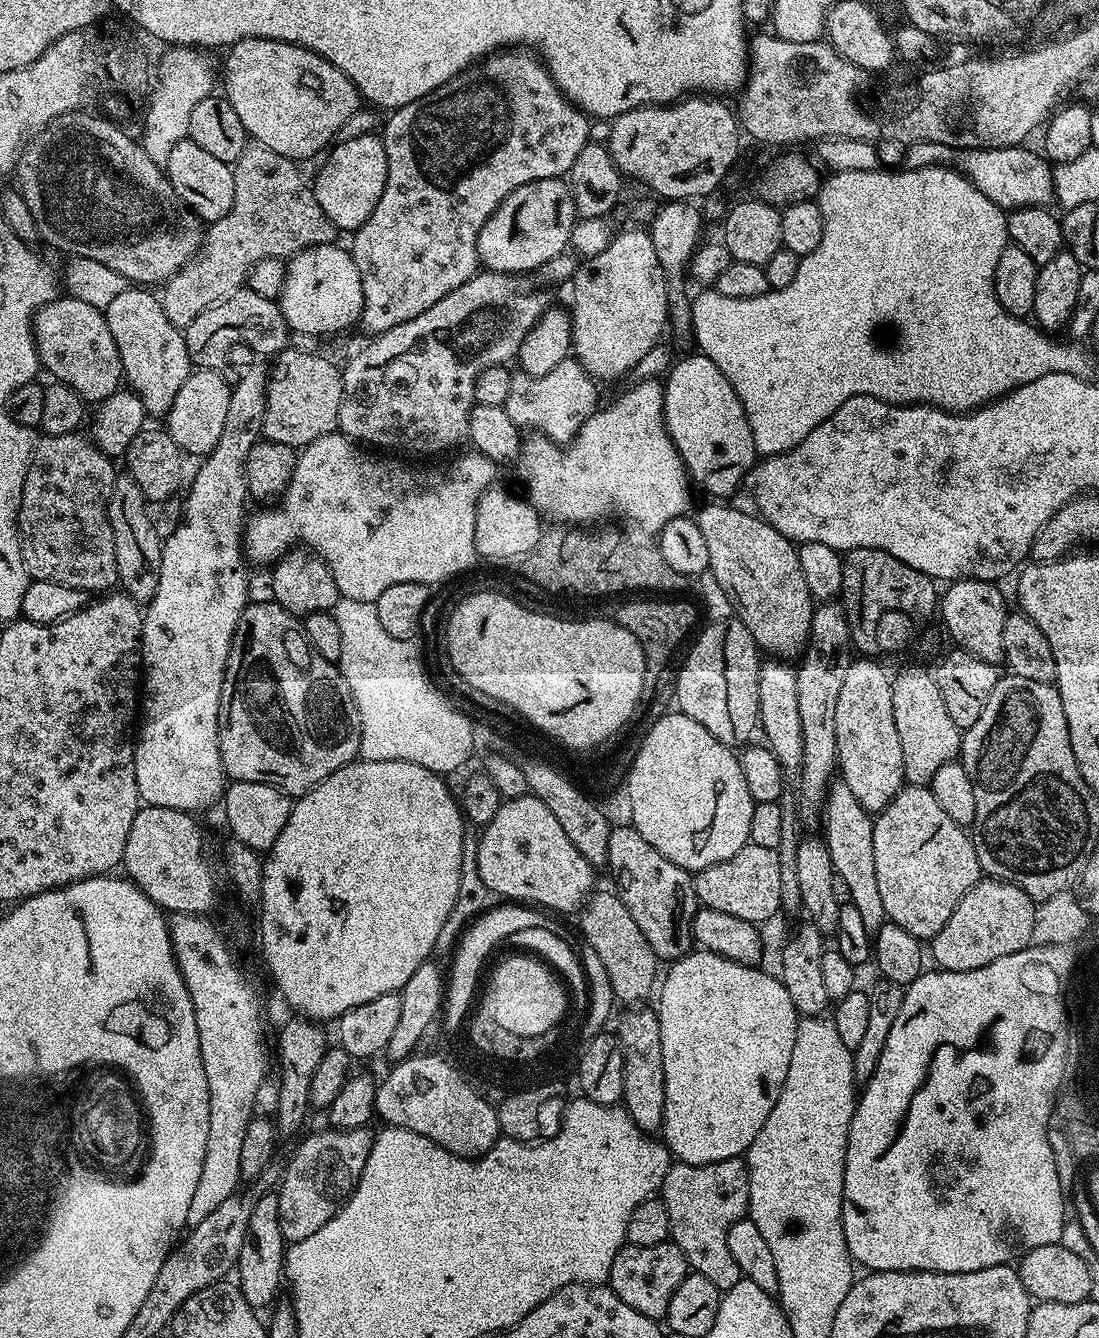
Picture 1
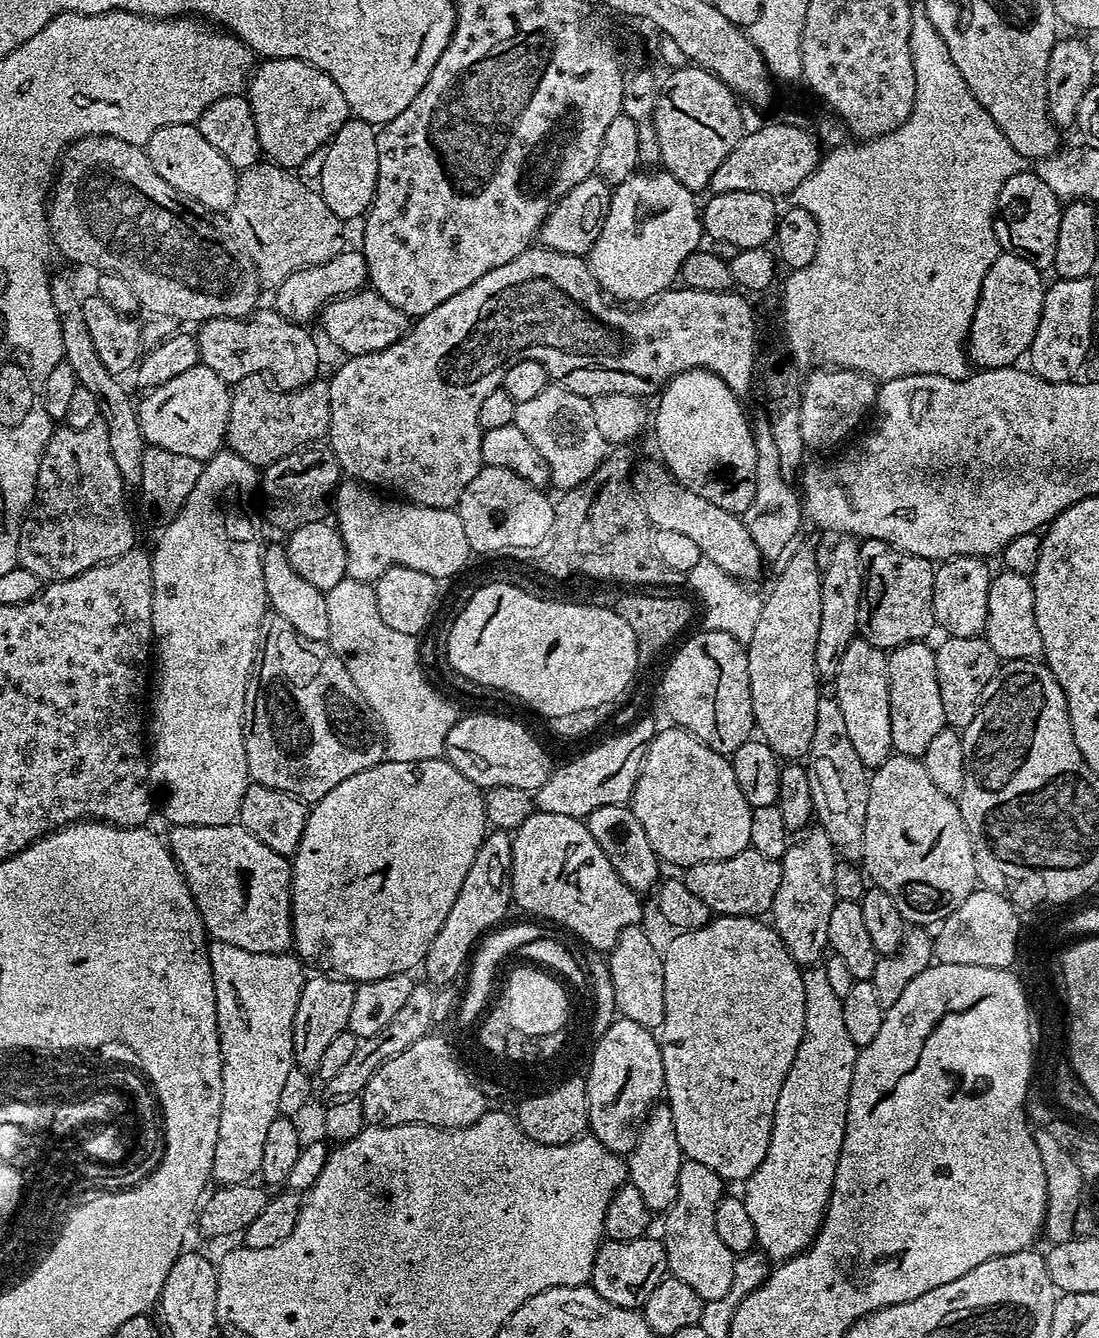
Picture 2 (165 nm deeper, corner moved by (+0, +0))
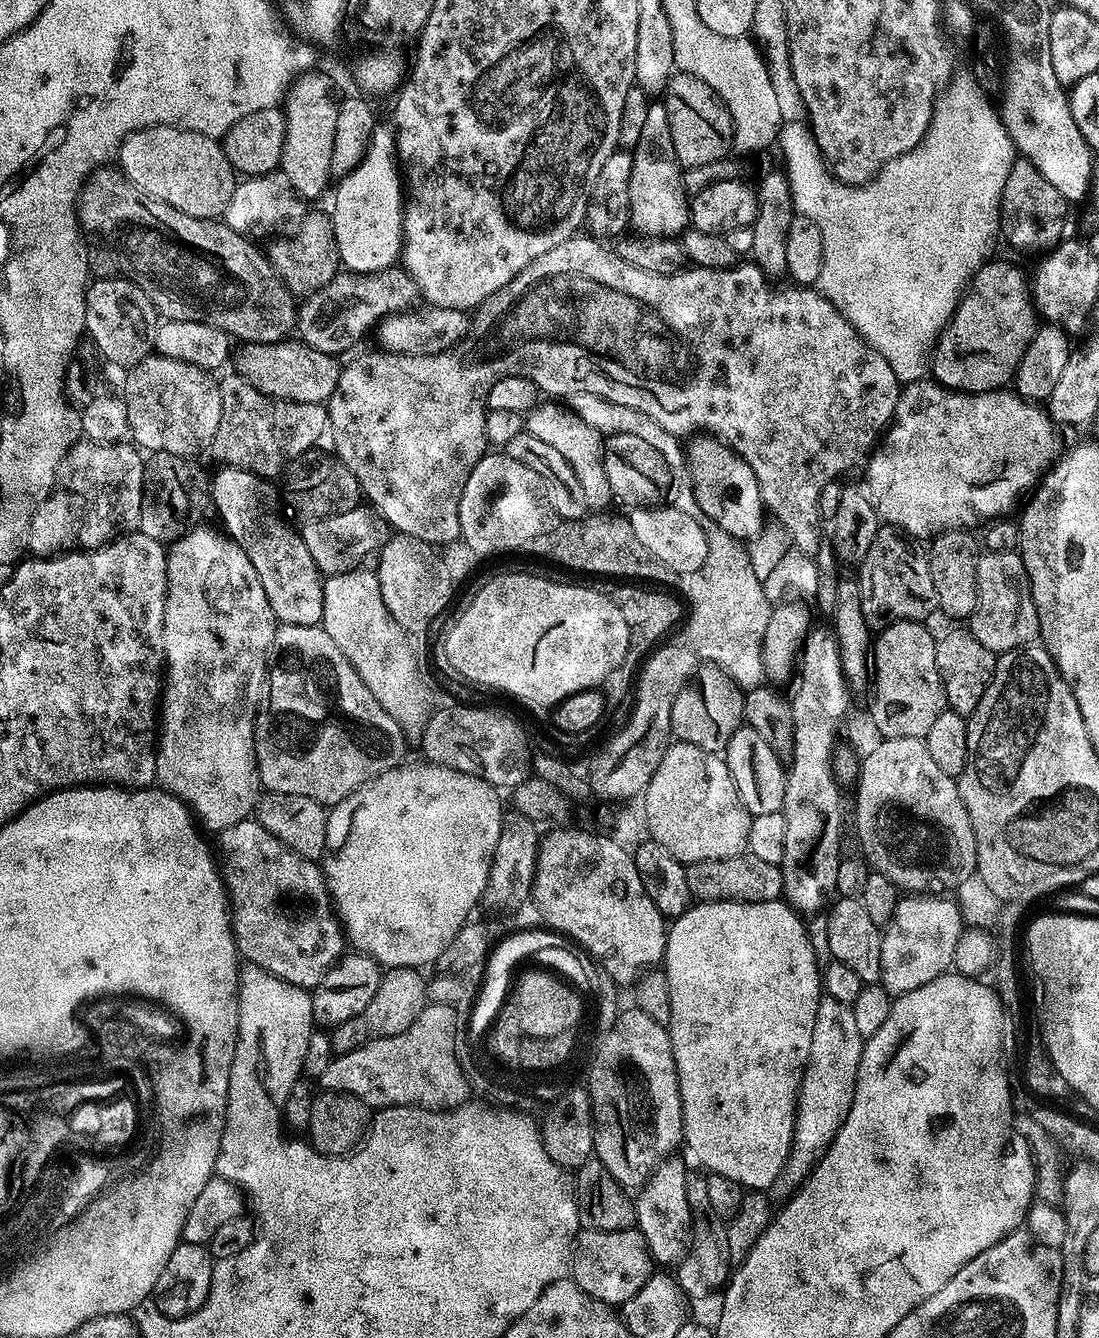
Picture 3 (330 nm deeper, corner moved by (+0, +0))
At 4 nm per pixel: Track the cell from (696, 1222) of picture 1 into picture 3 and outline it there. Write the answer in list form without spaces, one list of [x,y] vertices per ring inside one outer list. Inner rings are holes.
[[[689,1174],[686,1178],[686,1202],[690,1202],[692,1211],[692,1248],[675,1269],[674,1279],[685,1297],[692,1299],[693,1296],[696,1300],[704,1300],[711,1292],[719,1293],[727,1285],[733,1258],[726,1242],[725,1221],[718,1214],[714,1214],[714,1206],[710,1206],[703,1175]]]

